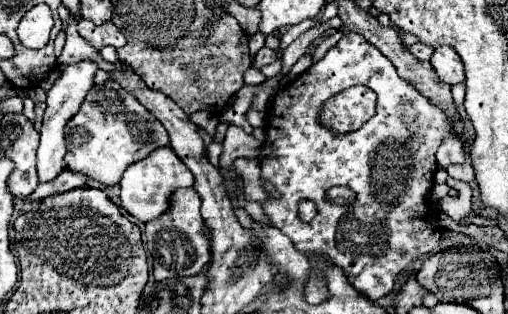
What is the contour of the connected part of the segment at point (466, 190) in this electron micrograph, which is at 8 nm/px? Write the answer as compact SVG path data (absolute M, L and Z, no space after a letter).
M448 178L448 186L456 188L456 196L444 196L440 200L440 210L456 222L466 222L466 218L472 212L472 208L470 208L470 186L466 186L464 182L452 180L452 178Z

